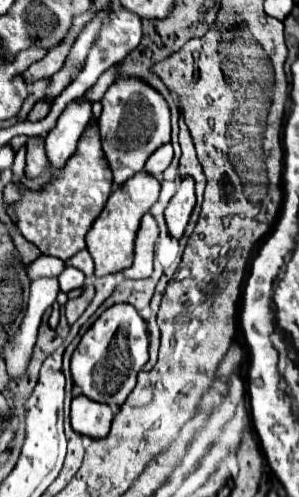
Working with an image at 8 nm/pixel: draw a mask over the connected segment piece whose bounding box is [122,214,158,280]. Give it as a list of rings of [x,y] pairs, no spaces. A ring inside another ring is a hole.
[[[144,214],[138,234],[136,234],[136,244],[134,244],[134,264],[122,270],[126,280],[142,280],[152,274],[156,238],[158,238],[156,220],[150,214]]]

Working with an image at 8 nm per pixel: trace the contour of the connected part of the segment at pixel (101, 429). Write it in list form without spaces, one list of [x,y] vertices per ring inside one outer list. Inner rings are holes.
[[[82,394],[72,400],[70,420],[72,420],[72,428],[78,434],[86,434],[92,438],[104,438],[110,430],[112,418],[114,418],[112,408],[102,402],[94,402]]]

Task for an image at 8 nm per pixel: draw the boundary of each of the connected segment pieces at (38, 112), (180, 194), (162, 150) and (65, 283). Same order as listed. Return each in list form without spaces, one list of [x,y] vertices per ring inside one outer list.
[[[38,102],[38,104],[34,104],[34,108],[32,108],[30,114],[28,114],[28,120],[30,120],[30,122],[38,122],[38,120],[42,120],[42,118],[48,114],[50,104],[52,104],[52,102]]]
[[[184,176],[178,192],[172,196],[172,200],[170,200],[170,204],[168,204],[166,212],[164,212],[166,222],[168,222],[168,230],[170,230],[172,236],[182,238],[194,204],[196,204],[194,180],[190,176]]]
[[[168,142],[166,146],[160,146],[160,148],[150,156],[150,162],[146,162],[146,172],[154,174],[154,176],[162,174],[162,172],[170,166],[172,158],[174,158],[174,150],[172,150],[172,144]]]
[[[66,266],[64,272],[58,276],[58,282],[60,282],[60,290],[62,292],[70,292],[74,288],[82,288],[84,286],[84,272],[74,268],[74,266]]]

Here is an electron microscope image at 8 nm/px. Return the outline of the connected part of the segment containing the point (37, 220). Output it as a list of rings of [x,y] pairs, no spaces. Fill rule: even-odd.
[[[98,120],[86,126],[78,140],[76,152],[62,168],[52,170],[52,178],[44,184],[42,190],[30,190],[24,182],[20,182],[18,186],[22,192],[20,200],[6,206],[14,210],[16,228],[28,242],[32,242],[42,254],[56,256],[64,262],[84,250],[86,232],[90,230],[94,218],[106,206],[112,192],[112,170],[102,150]]]

